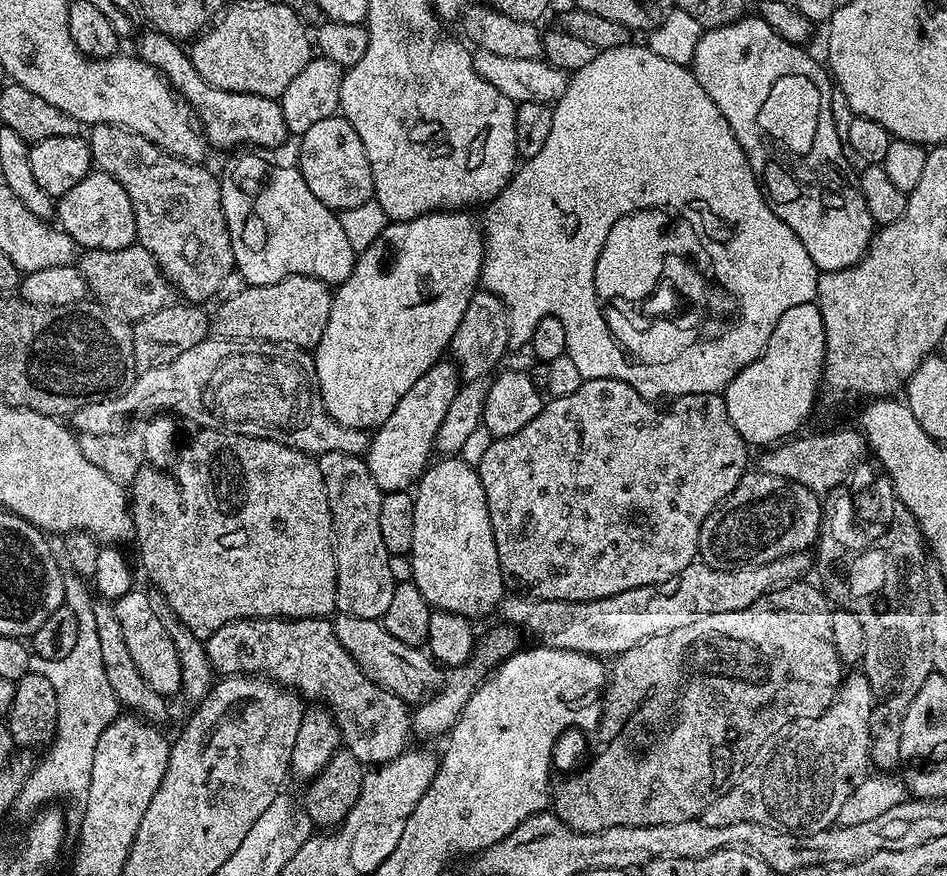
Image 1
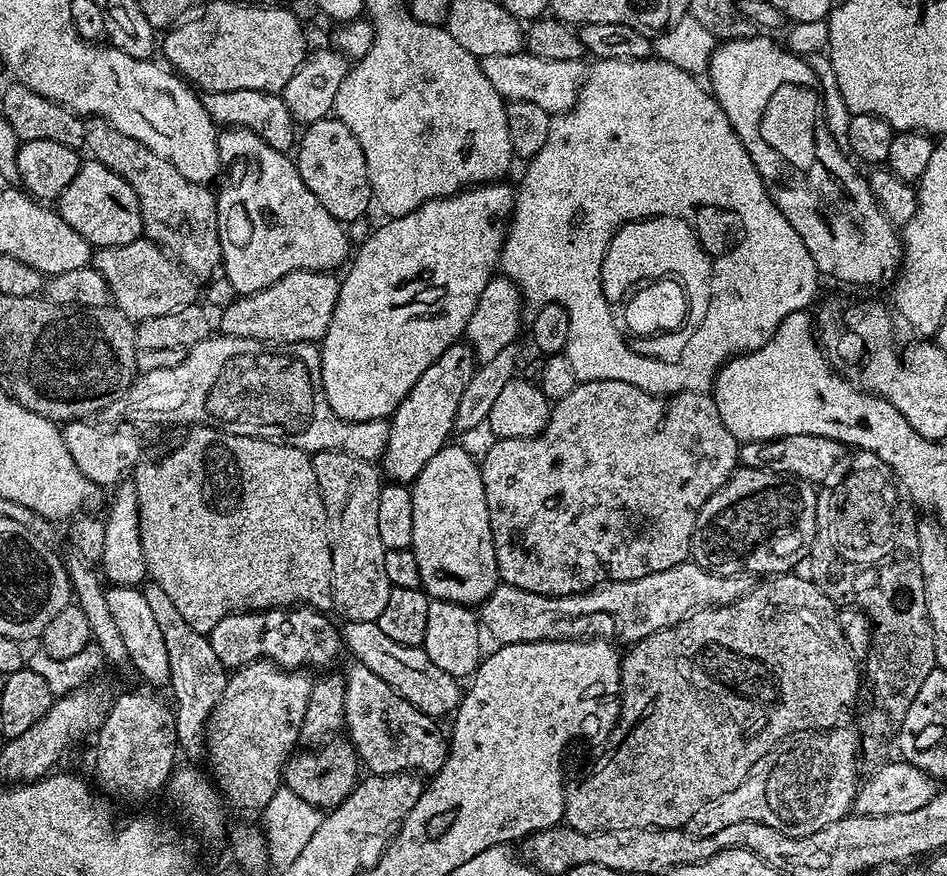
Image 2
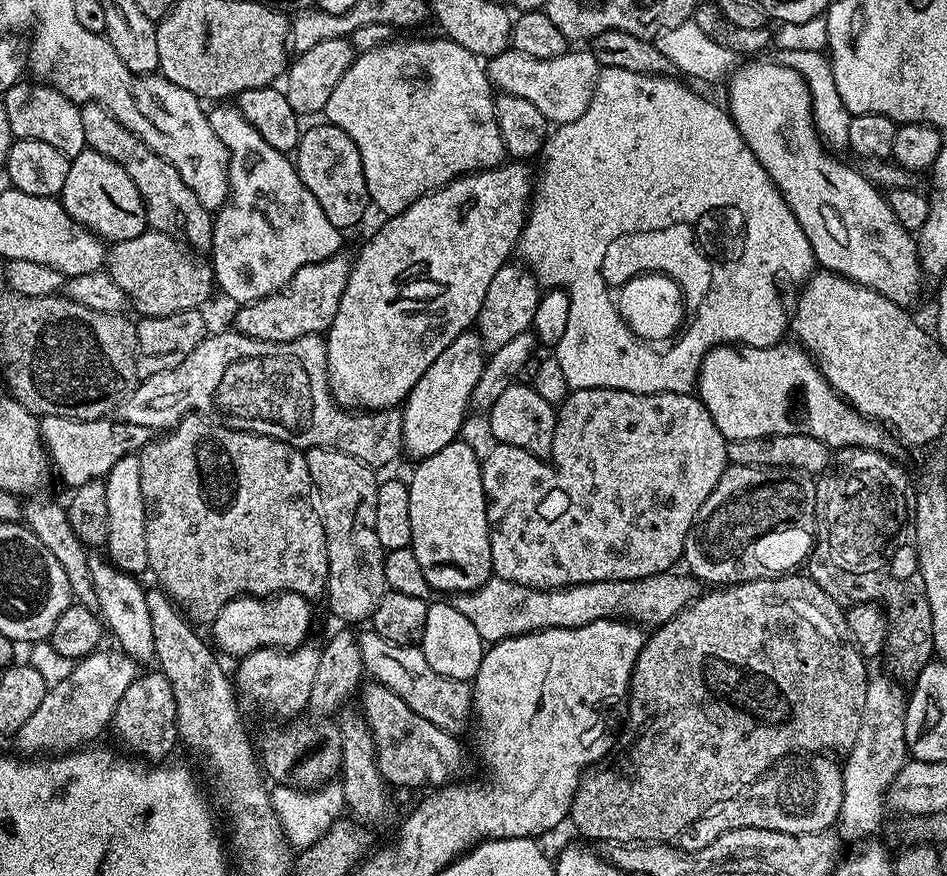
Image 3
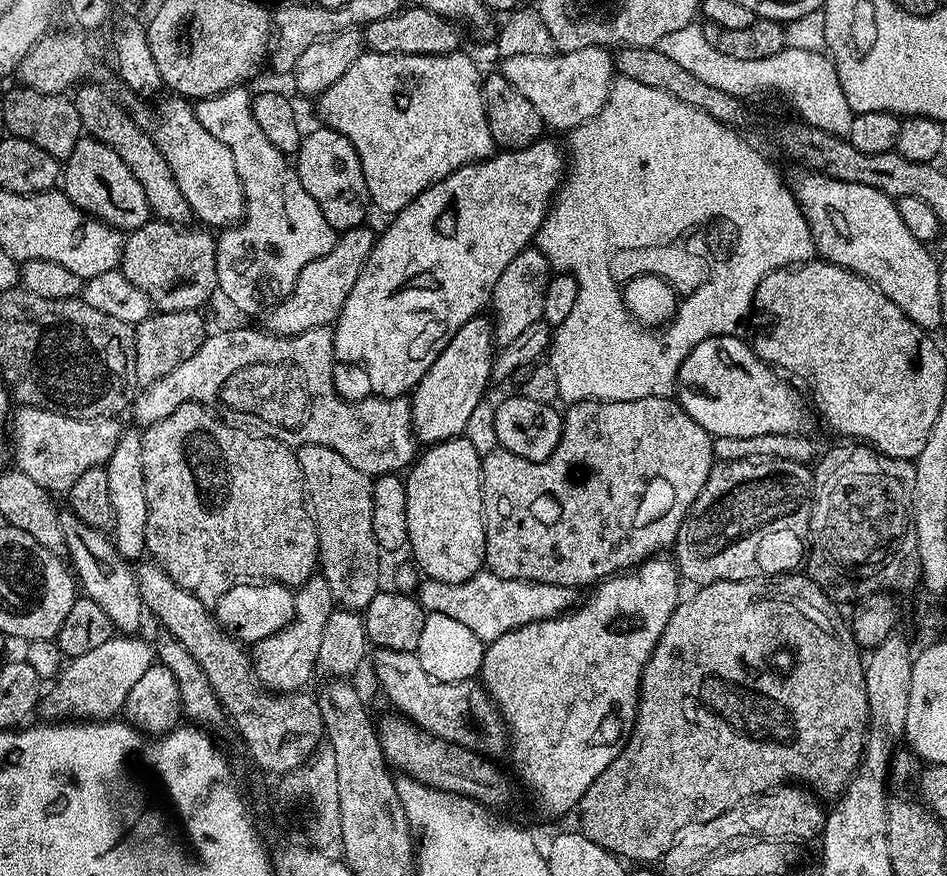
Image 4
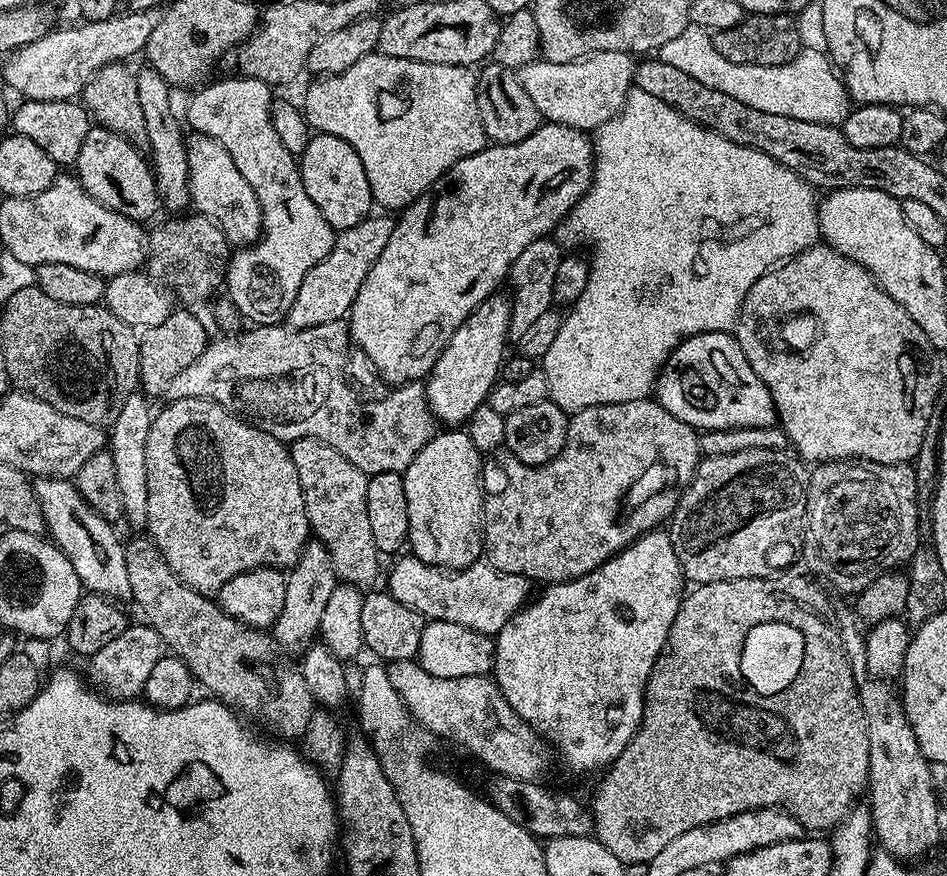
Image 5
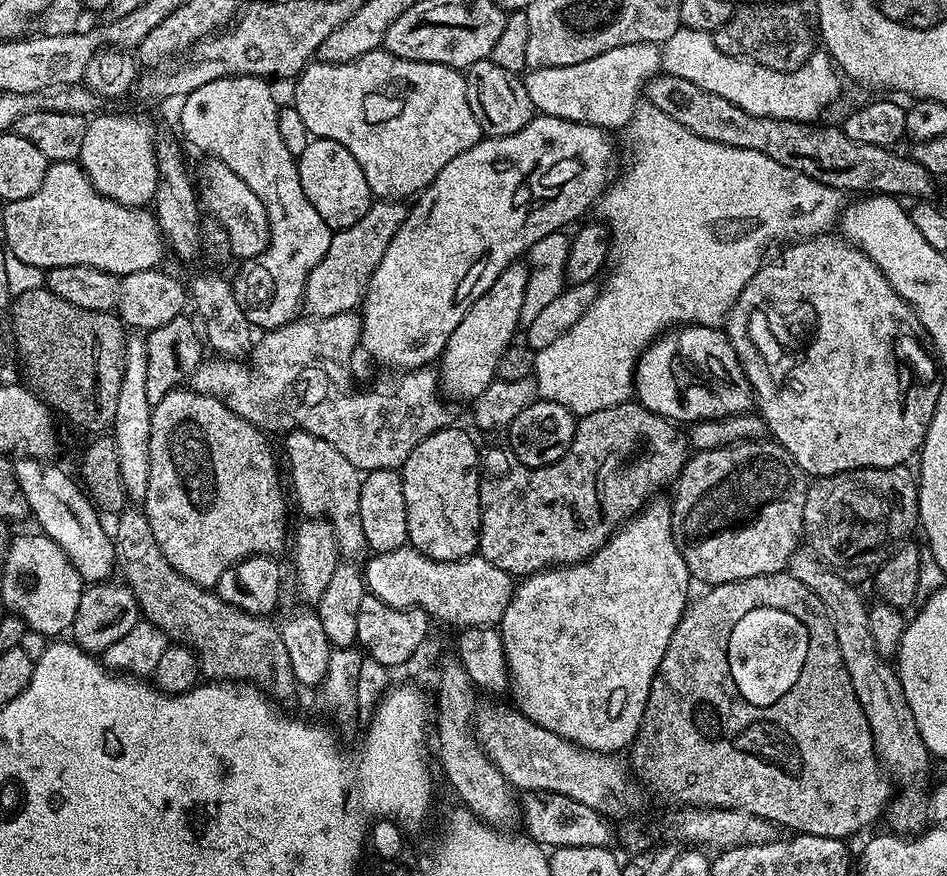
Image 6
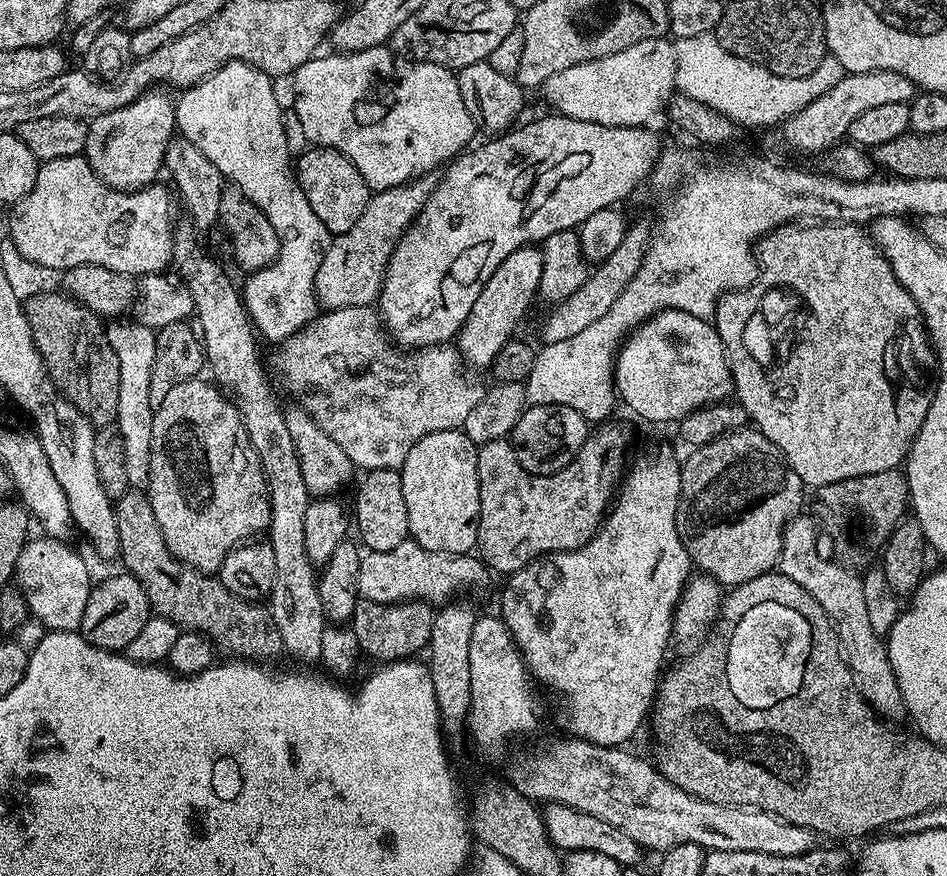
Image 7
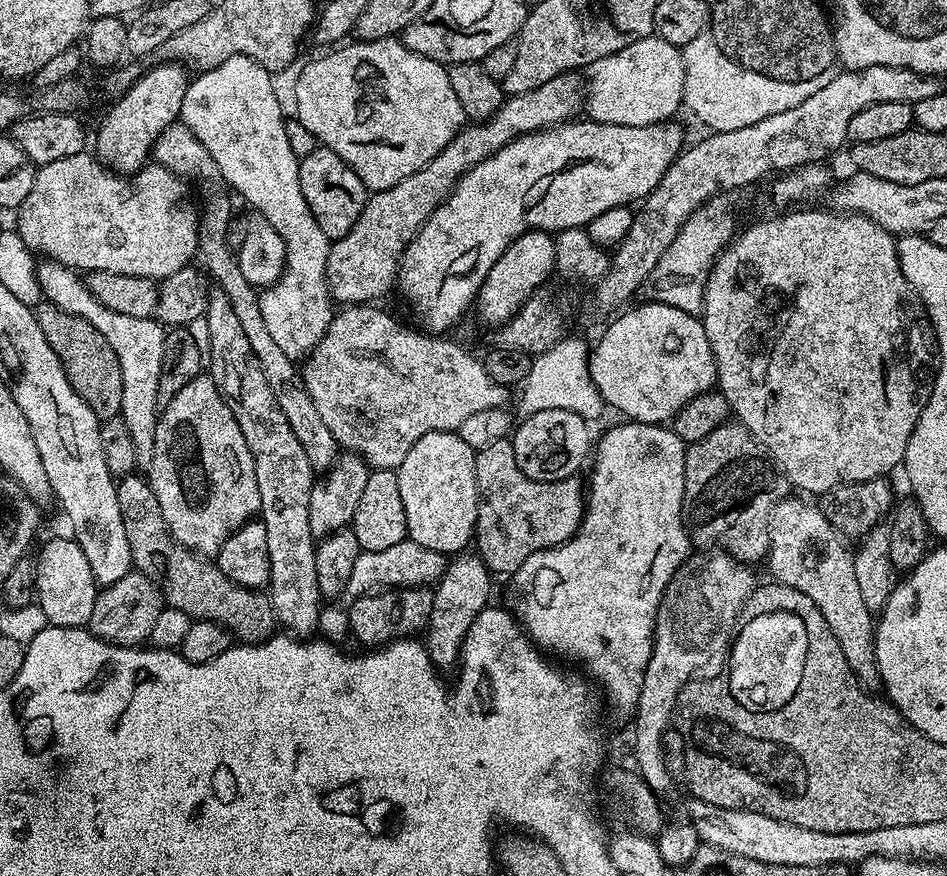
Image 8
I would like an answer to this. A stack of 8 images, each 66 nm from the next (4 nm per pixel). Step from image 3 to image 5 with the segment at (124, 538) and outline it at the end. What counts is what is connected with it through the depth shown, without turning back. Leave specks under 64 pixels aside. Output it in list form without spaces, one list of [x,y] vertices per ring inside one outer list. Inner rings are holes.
[[[143,391],[129,392],[126,402],[122,402],[122,410],[118,410],[118,418],[110,425],[110,435],[106,444],[114,458],[115,482],[118,482],[118,494],[122,496],[124,520],[134,527],[143,529],[148,522],[146,514],[146,438],[150,434],[153,409],[148,409],[149,397]]]

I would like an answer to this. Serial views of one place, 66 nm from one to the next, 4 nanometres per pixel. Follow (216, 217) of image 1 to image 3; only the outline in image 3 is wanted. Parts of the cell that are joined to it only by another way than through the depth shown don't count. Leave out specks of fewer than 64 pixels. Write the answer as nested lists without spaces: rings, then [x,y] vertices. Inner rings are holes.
[[[85,104],[80,113],[87,147],[118,162],[118,166],[122,166],[122,170],[130,174],[134,186],[138,186],[138,194],[142,194],[142,202],[146,206],[149,229],[153,232],[170,232],[197,253],[207,253],[212,246],[214,216],[210,209],[198,202],[194,190],[190,190],[190,186],[182,182],[182,174],[178,174],[178,170],[174,170],[170,162],[154,154],[154,150],[150,150],[150,146],[146,146],[142,138],[126,130],[126,126],[122,126],[122,122],[118,122],[118,118],[114,118],[110,110],[106,110],[101,104]]]

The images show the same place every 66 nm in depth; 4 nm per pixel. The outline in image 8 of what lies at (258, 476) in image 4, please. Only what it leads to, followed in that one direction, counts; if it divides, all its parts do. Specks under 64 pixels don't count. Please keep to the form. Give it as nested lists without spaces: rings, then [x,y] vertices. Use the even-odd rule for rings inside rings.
[[[201,374],[186,382],[159,413],[154,430],[154,454],[146,466],[146,479],[154,490],[154,498],[158,498],[170,535],[205,558],[215,557],[222,542],[259,513],[258,478],[254,474],[250,446],[246,446],[246,438],[242,438],[242,430],[238,430],[238,422],[211,375]]]

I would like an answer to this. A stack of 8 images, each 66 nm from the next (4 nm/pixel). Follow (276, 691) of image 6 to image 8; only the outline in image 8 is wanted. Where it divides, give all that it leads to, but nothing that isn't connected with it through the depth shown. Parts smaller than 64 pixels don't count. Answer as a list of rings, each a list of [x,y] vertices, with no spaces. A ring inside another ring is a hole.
[[[143,475],[119,477],[116,493],[122,526],[126,526],[126,538],[130,542],[133,569],[146,574],[160,587],[167,607],[182,610],[182,614],[193,620],[218,622],[242,644],[260,644],[273,636],[278,621],[271,599],[263,591],[230,582],[211,559],[179,544],[168,532],[158,498],[154,498],[154,490]]]

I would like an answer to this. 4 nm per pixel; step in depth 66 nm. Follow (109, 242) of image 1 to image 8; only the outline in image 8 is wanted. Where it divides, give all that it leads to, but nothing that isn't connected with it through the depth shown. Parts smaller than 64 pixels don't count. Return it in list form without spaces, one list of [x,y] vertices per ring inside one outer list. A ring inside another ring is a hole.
[[[179,62],[151,65],[138,82],[111,105],[112,109],[101,122],[96,132],[96,159],[117,174],[139,172],[149,163],[158,134],[180,120],[182,98],[186,98],[189,83],[189,69]]]

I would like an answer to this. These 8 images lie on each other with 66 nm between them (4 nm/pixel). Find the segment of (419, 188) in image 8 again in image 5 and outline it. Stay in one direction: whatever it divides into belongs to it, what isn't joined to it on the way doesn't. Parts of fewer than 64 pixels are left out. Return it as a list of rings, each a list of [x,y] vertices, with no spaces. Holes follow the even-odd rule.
[[[370,214],[358,226],[350,226],[345,232],[339,233],[326,258],[314,266],[302,278],[302,286],[298,286],[298,298],[290,306],[286,317],[287,323],[293,328],[309,328],[310,326],[322,326],[326,322],[344,320],[352,311],[354,298],[358,298],[358,290],[362,290],[362,282],[366,282],[366,274],[370,274],[370,266],[386,250],[386,242],[390,242],[392,225],[391,215]]]

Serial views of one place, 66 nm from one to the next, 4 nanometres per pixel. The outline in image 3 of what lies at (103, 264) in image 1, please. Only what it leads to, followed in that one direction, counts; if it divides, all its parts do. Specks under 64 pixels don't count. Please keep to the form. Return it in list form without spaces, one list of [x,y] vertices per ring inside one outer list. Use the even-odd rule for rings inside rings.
[[[149,230],[138,238],[115,241],[106,252],[106,271],[122,286],[129,305],[136,307],[141,317],[203,309],[212,288],[214,292],[211,263],[170,232]]]

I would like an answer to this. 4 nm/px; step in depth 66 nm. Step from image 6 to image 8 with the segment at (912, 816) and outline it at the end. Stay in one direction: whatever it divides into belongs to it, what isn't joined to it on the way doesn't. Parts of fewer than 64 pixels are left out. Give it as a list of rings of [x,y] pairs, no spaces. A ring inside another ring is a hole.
[[[785,498],[778,502],[770,522],[770,546],[766,557],[766,565],[772,571],[771,579],[778,584],[785,584],[810,598],[818,610],[822,610],[822,618],[830,626],[834,638],[838,638],[838,646],[842,646],[842,654],[846,654],[846,662],[850,662],[850,670],[858,677],[865,689],[872,690],[880,684],[880,671],[876,661],[876,629],[874,614],[866,610],[865,602],[858,587],[852,561],[853,549],[849,541],[841,536],[840,531],[826,518],[826,514],[811,499],[792,500]]]

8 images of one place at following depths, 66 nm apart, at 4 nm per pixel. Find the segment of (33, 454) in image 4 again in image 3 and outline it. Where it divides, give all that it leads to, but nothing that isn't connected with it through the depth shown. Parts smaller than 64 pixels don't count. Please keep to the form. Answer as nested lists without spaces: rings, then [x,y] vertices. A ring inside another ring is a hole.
[[[45,416],[39,421],[40,438],[44,441],[44,451],[50,457],[51,467],[68,483],[69,489],[82,486],[91,480],[103,480],[110,470],[114,470],[118,458],[131,456],[139,453],[140,449],[148,443],[150,439],[149,429],[133,424],[117,422],[112,418],[103,420],[75,420],[74,418],[62,418],[61,416]]]

